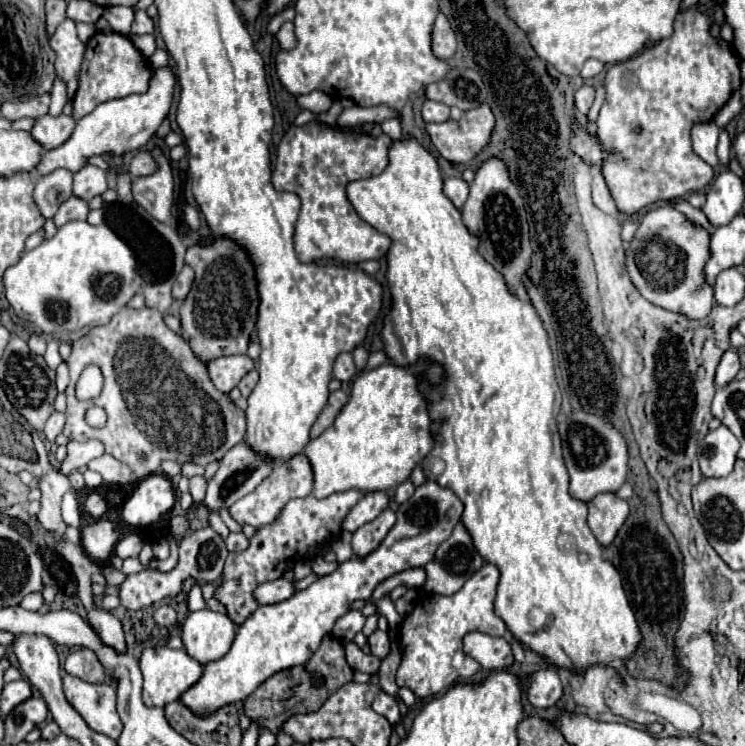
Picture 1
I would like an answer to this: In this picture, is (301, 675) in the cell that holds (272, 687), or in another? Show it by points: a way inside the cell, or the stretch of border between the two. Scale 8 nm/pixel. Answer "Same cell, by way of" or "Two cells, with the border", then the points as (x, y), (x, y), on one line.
Same cell, by way of (288, 682)

